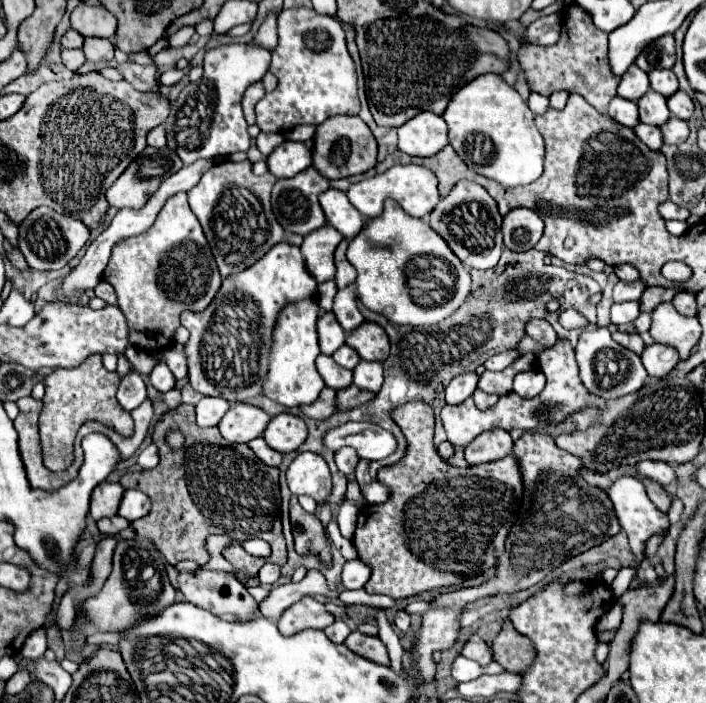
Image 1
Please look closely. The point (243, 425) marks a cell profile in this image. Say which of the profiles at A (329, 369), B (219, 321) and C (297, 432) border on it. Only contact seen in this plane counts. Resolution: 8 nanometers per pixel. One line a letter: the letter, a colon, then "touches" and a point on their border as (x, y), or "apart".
A: apart
B: touches (239, 402)
C: touches (266, 426)

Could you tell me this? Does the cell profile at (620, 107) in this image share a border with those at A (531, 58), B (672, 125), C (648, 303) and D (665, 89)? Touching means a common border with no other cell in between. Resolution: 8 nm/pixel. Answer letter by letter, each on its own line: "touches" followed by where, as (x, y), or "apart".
A: touches (609, 103)
B: apart
C: apart
D: apart

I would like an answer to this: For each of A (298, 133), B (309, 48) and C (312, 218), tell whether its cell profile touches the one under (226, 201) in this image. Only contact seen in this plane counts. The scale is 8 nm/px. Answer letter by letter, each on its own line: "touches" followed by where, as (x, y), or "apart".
A: apart
B: apart
C: touches (272, 210)

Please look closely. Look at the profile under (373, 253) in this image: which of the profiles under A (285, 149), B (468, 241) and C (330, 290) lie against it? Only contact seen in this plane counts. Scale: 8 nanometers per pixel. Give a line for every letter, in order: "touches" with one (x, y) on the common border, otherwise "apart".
A: apart
B: touches (447, 244)
C: apart

